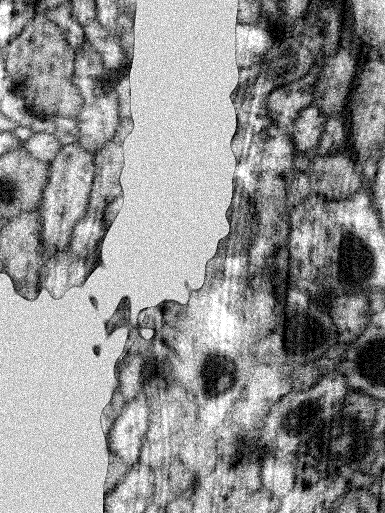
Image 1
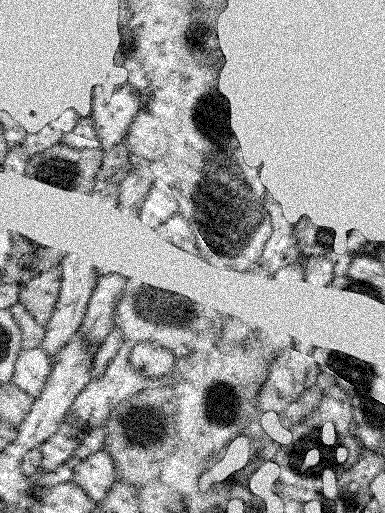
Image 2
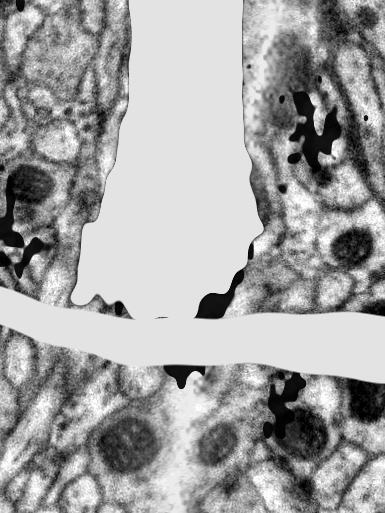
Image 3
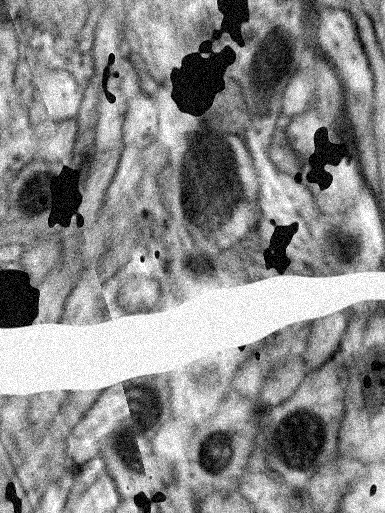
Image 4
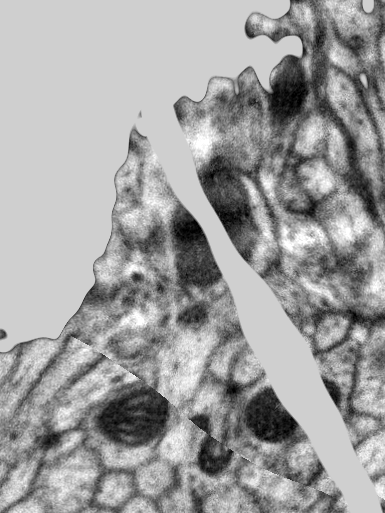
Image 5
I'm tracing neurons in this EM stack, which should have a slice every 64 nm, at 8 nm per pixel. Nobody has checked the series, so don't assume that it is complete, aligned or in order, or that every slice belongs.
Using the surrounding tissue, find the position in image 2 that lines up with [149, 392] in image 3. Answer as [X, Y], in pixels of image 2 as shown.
[163, 374]

